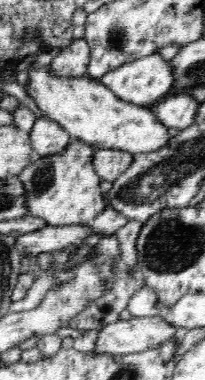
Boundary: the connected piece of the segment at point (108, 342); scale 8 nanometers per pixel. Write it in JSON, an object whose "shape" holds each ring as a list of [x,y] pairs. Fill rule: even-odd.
{"shape":[[[162,315],[153,317],[138,317],[129,320],[117,320],[115,323],[106,325],[99,331],[96,338],[95,351],[98,354],[127,355],[141,353],[149,349],[157,349],[165,341],[177,337],[181,330],[163,320]]]}

